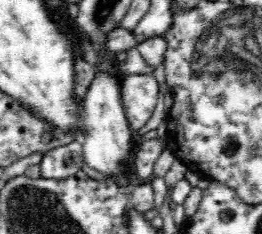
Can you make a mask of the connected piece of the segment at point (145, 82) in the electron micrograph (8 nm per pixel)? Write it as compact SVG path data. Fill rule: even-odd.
M153 74L127 75L121 80L124 112L132 132L143 128L157 106L160 86Z

